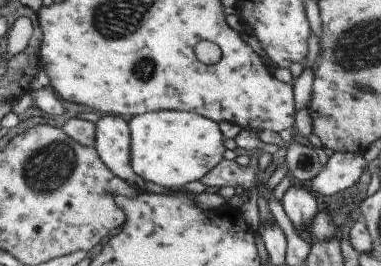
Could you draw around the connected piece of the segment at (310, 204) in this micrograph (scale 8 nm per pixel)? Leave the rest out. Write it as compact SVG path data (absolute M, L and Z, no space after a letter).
M297 183L285 191L280 202L298 233L311 222L318 209L316 200L308 188L301 187Z

